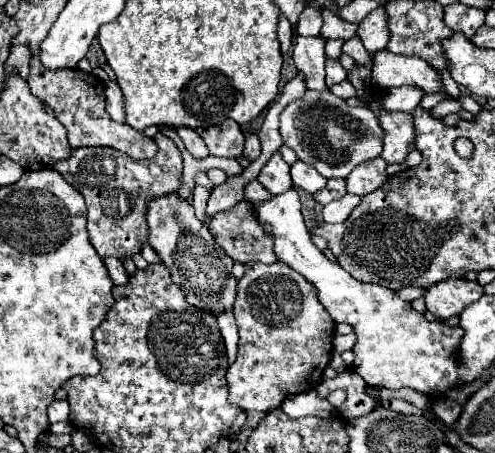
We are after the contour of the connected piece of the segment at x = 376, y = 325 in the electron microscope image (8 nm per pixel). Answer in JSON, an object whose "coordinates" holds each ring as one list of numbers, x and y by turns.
{"coordinates":[[295,188,271,198,269,202,253,202,251,210,259,218,261,226,269,230,269,236,275,242,277,260,289,264,319,290,319,302,335,322,347,322,353,326,353,332,357,334,357,344,353,346,353,370,367,384,389,390,409,386,417,392,445,392,457,384,453,352,463,336,459,326,449,328,439,320,429,322,393,290,379,284,359,282,337,262,331,262,309,238]]}

